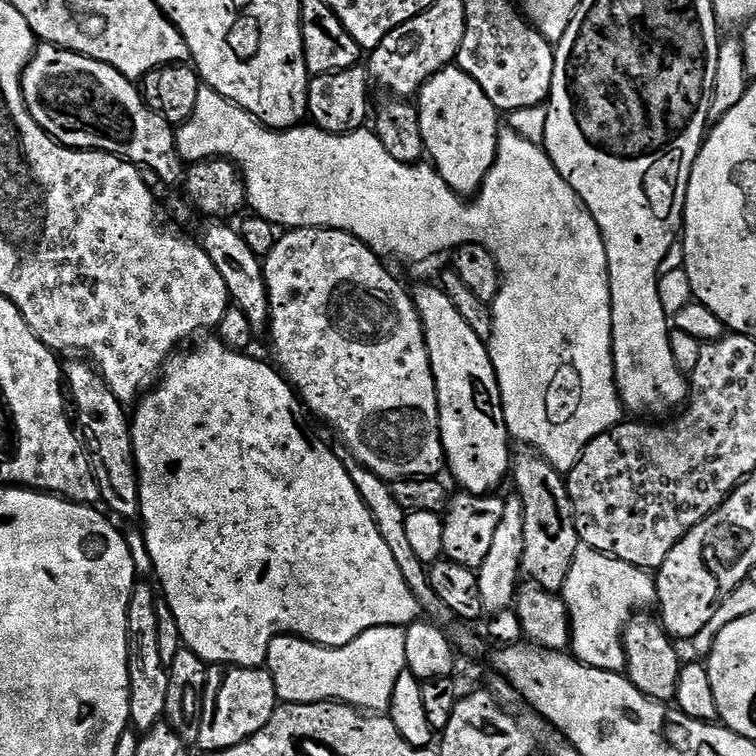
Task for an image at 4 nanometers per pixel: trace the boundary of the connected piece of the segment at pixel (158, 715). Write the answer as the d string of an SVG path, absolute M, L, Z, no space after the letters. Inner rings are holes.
M144 582L137 583L128 607L128 665L130 666L130 724L137 733L149 732L166 716L166 694L170 690L168 665L162 662L162 650L158 650L158 592Z

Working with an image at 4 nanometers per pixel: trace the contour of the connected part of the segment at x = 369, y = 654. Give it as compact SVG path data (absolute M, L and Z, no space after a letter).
M403 627L366 630L341 648L327 648L300 636L279 636L270 642L266 667L274 678L280 704L313 704L336 700L369 714L387 713L398 674L406 671L406 634Z

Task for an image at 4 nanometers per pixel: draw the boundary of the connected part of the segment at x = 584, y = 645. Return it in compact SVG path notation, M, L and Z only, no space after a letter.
M581 543L574 554L570 574L566 574L562 599L572 623L570 646L576 659L591 668L623 673L626 668L624 628L633 616L656 604L656 578L649 569L631 565Z

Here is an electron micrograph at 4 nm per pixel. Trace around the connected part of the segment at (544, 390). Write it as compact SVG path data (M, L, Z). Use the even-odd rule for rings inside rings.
M202 86L198 90L198 103L194 106L194 114L185 124L176 128L176 145L180 151L180 157L185 162L198 160L230 160L239 168L240 173L246 178L251 177L251 172L272 172L272 189L268 192L268 209L266 215L268 221L284 230L294 228L333 228L348 232L381 258L397 256L400 260L428 260L439 252L451 253L462 247L463 244L477 244L492 253L496 259L496 265L500 270L500 292L491 303L492 309L492 336L486 341L488 353L492 359L492 365L496 371L496 377L500 383L500 397L504 407L504 417L508 427L508 435L517 445L527 446L531 451L539 452L549 464L557 466L571 466L582 458L586 446L590 445L599 435L606 434L616 424L621 423L626 409L620 402L620 395L616 389L616 375L614 374L614 358L612 357L612 299L610 298L610 286L608 285L608 263L606 262L606 246L602 234L598 230L598 222L590 214L590 210L578 198L578 194L564 181L562 174L554 166L548 153L539 143L527 140L516 132L501 131L500 141L496 147L496 161L490 166L490 174L486 176L471 202L466 202L465 197L460 196L436 173L431 163L403 164L398 158L390 158L386 154L386 146L376 137L375 131L357 130L344 132L335 136L333 132L327 132L315 126L301 126L287 130L276 130L260 124L242 106L235 104L233 100L222 98L218 90Z

